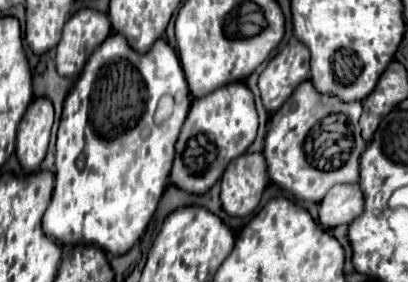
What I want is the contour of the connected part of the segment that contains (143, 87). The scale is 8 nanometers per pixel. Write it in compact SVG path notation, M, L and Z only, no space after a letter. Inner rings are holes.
M111 33L109 39L105 39L105 43L101 43L101 47L97 47L97 51L93 51L89 61L85 63L85 69L83 69L79 81L75 83L75 87L69 91L69 95L65 99L56 140L55 191L53 191L51 203L49 203L47 211L43 215L43 231L47 235L51 235L53 239L61 241L61 243L89 243L89 245L101 247L103 251L111 251L113 255L121 255L121 253L129 251L135 245L135 241L143 235L143 231L147 229L147 225L149 225L149 221L151 221L151 217L153 217L153 213L157 209L157 203L159 203L159 199L161 199L161 195L163 195L163 191L167 187L167 179L169 179L169 171L171 171L171 163L173 163L173 155L175 155L173 147L175 147L181 123L185 121L185 115L189 111L189 103L191 103L191 95L189 95L189 87L187 87L187 81L185 81L179 57L173 51L173 47L167 45L165 39L157 39L153 43L153 47L147 53L141 55L141 53L137 53L137 51L133 51L129 47L129 43L127 43L127 39L123 35ZM165 93L175 97L175 111L173 111L173 115L167 121L157 125L157 123L153 123L153 113L155 113L157 101Z

